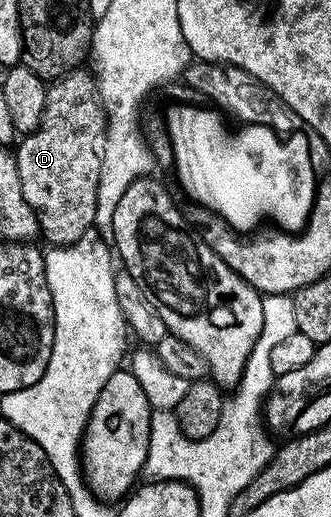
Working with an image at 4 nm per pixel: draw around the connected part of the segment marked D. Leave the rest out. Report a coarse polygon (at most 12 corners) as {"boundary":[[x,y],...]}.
{"boundary":[[93,71],[46,90],[16,148],[50,246],[94,227],[106,112]]}

